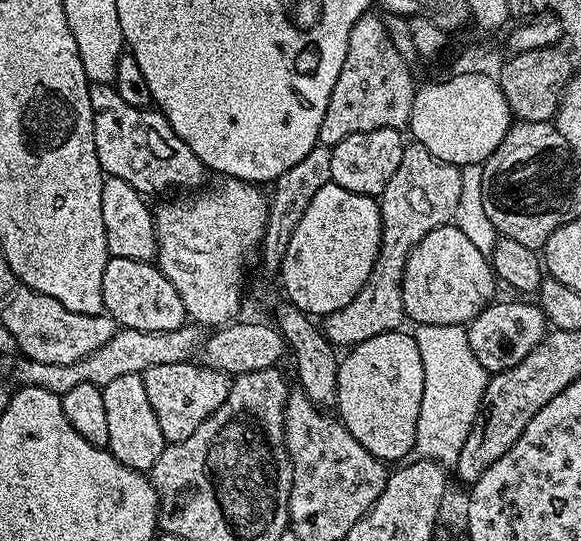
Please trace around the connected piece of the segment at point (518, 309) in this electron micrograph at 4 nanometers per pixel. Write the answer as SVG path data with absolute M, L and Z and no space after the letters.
M494 301L485 307L485 311L475 316L465 326L467 344L471 344L471 352L475 352L475 360L483 364L490 375L507 372L507 368L515 368L519 360L527 360L547 333L547 319L540 305L529 302Z

